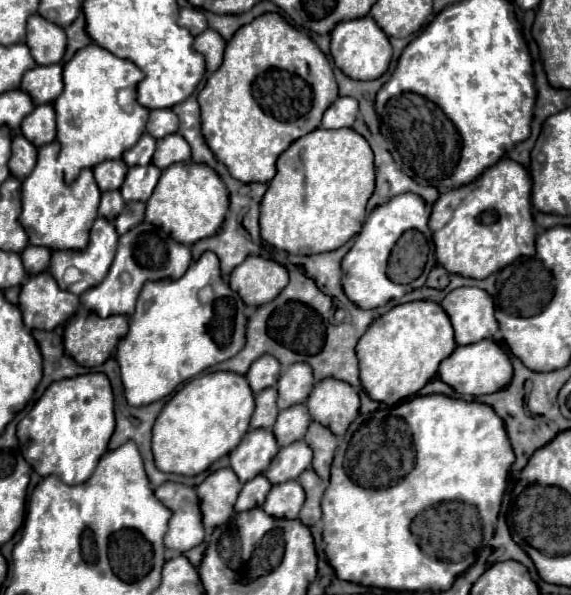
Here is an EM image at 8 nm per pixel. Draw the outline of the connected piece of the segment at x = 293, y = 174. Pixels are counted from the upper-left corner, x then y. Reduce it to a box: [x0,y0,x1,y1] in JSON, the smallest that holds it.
[261,128,375,256]

